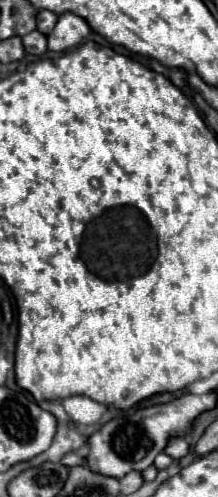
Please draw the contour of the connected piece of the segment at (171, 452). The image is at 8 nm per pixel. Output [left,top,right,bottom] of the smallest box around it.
[164,436,190,460]

